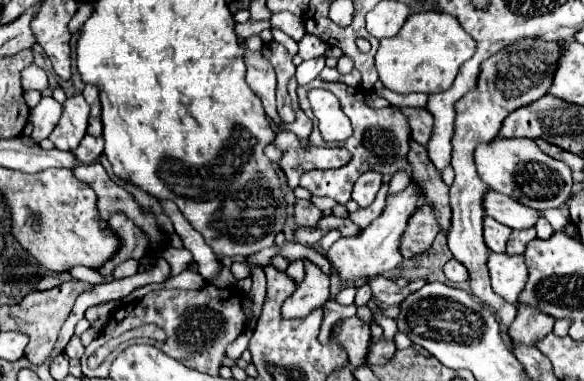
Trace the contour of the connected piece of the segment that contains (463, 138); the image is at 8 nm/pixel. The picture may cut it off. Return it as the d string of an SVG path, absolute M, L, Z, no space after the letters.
M521 38L505 46L501 52L493 54L489 60L485 60L481 64L477 86L455 104L457 120L455 120L455 136L453 136L453 158L451 158L451 166L455 170L455 182L449 192L453 220L451 220L451 230L447 234L447 244L453 256L469 270L471 292L481 302L491 306L497 312L501 324L505 326L513 322L515 306L501 300L501 296L493 292L489 282L489 270L487 270L489 248L485 246L485 240L483 240L483 218L485 218L483 200L485 200L485 194L489 192L489 186L477 174L473 152L479 144L489 144L497 138L503 120L513 110L525 104L531 104L549 92L559 58L561 58L559 42L545 42L539 38Z

